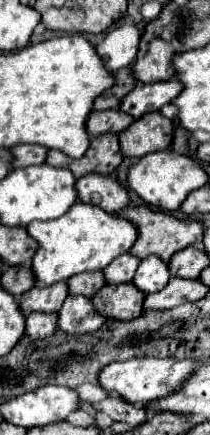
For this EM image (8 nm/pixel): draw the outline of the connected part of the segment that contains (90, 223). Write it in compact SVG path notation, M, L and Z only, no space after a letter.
M75 203L65 215L51 221L33 221L27 227L27 233L37 241L39 249L33 255L33 275L35 283L41 287L49 287L59 281L67 281L69 277L85 271L101 271L115 257L127 253L137 239L137 229L117 215L109 215L95 205Z

